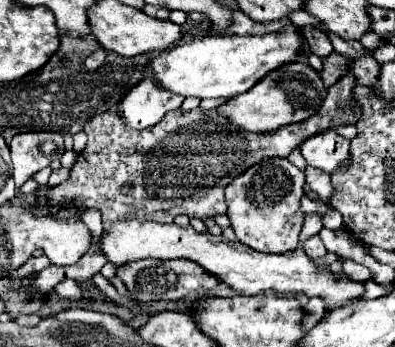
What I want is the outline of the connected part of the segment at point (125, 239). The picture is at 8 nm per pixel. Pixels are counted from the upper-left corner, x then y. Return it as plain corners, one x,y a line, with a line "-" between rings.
318,213
305,214
298,246
286,254
264,254
248,248
242,242
232,242
226,236
210,236
196,232
192,226
182,228
178,224
158,224
158,222
140,222
140,220
122,220
114,222
108,230
102,232
100,250
104,252
106,260
122,266
132,260
142,258
158,258
158,260
172,260
172,258
186,258
202,266
208,274
216,276
222,284
228,284
236,294
254,296
266,290
274,290
280,294
306,294
308,298
320,296
326,304
326,310
340,308
346,300
360,298
364,294
364,284
350,280
344,272
334,274
330,268
316,266
306,254
303,243
310,237
317,235
323,228
322,215

